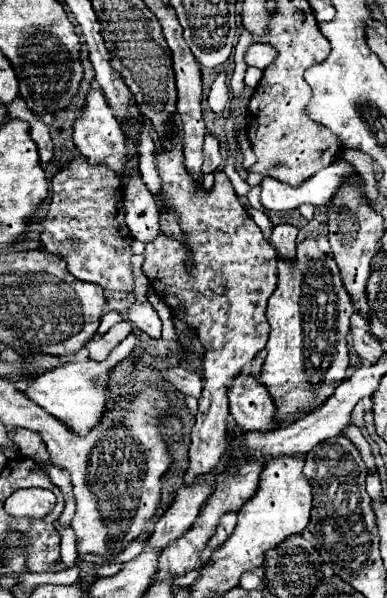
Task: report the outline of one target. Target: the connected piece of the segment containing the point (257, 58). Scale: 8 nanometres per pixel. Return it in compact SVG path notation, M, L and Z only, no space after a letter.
M253 44L245 54L245 62L259 70L265 70L275 58L277 58L277 52L273 50L271 44Z

